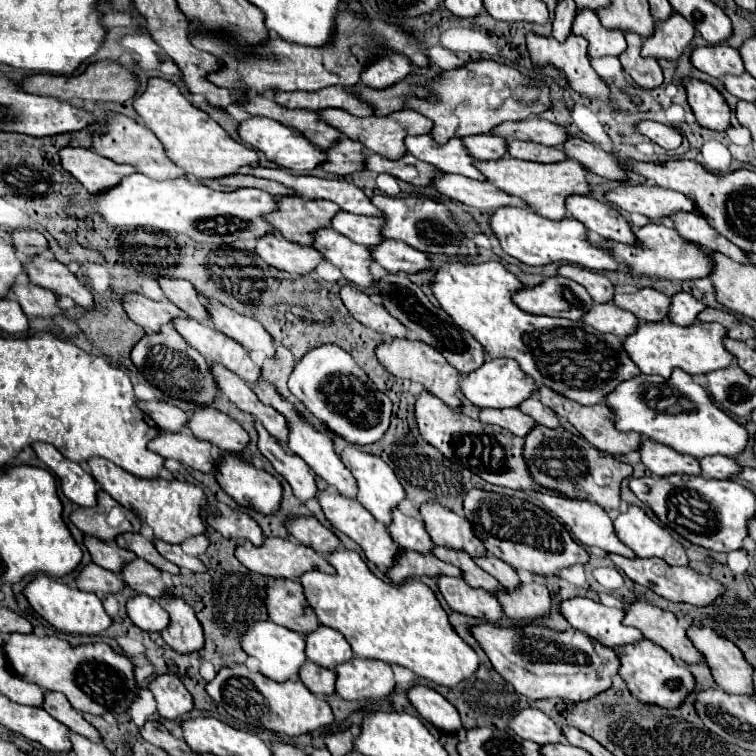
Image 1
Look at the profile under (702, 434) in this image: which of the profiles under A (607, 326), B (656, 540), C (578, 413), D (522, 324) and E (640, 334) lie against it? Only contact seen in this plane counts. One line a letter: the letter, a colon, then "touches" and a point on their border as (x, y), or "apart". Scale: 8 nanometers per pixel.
A: apart
B: apart
C: touches (615, 425)
D: touches (617, 385)
E: touches (669, 375)

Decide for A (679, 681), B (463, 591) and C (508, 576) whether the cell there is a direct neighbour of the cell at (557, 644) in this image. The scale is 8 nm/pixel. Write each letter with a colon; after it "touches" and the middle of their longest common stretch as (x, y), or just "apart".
A: touches (619, 662)
B: touches (489, 622)
C: apart

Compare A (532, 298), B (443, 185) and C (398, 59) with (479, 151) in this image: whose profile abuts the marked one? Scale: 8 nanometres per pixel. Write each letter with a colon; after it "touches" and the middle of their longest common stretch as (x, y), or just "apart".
A: apart
B: apart
C: apart

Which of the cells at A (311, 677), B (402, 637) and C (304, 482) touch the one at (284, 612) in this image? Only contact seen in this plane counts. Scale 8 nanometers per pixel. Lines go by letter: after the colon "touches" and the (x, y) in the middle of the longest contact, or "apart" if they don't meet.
A: apart
B: touches (309, 603)
C: apart

